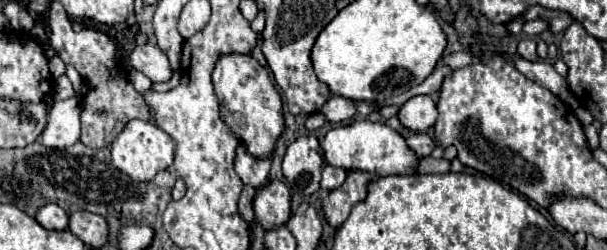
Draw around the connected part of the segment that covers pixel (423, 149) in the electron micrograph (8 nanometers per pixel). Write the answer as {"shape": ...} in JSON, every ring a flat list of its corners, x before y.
{"shape":[[413,133,407,137,407,145,419,155,419,157,427,157,431,155,431,151,437,147,437,141,433,141,431,135,427,133]]}

